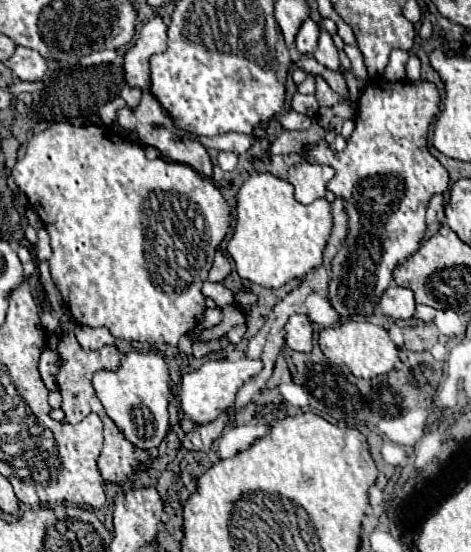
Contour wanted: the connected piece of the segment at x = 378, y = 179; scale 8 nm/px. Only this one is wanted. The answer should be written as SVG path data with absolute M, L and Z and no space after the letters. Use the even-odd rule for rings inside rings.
M375 79L375 81L368 81L365 88L359 98L358 108L359 112L355 119L355 129L353 135L349 137L347 141L347 147L345 151L341 153L335 153L329 149L329 143L323 141L315 147L305 147L305 159L307 161L315 161L315 163L327 163L335 169L335 177L329 181L329 191L333 191L337 197L341 197L345 201L345 211L349 215L349 235L347 239L343 241L339 253L335 255L335 261L333 261L333 275L331 275L331 281L329 281L329 303L331 307L341 315L341 317L355 317L355 315L363 315L363 317L369 317L373 315L383 291L389 287L389 283L393 281L393 269L395 267L401 267L417 249L419 249L419 243L423 239L423 233L425 233L425 209L427 209L427 203L429 199L435 195L435 193L445 193L447 187L449 187L449 173L447 169L429 153L429 147L427 147L427 131L429 131L429 125L433 121L433 117L439 113L439 91L437 87L431 83L431 81L417 81L417 83L409 83L409 81L395 81L395 83L389 83L385 79Z

